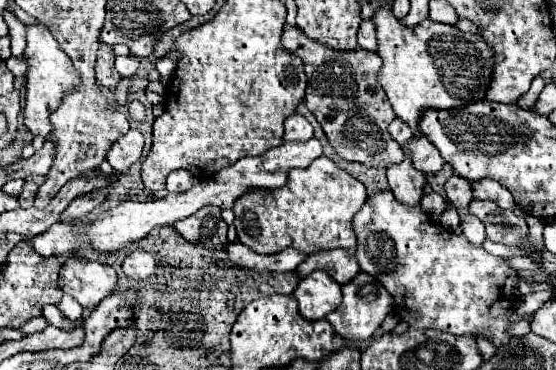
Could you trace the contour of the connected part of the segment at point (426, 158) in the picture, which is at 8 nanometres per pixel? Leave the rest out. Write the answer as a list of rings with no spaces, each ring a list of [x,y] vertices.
[[[421,136],[421,138],[411,138],[411,140],[405,144],[405,148],[411,150],[411,154],[413,154],[413,166],[415,166],[417,170],[421,170],[423,174],[429,176],[429,174],[435,174],[437,170],[441,170],[443,158],[441,158],[439,150],[437,150],[425,136]]]

